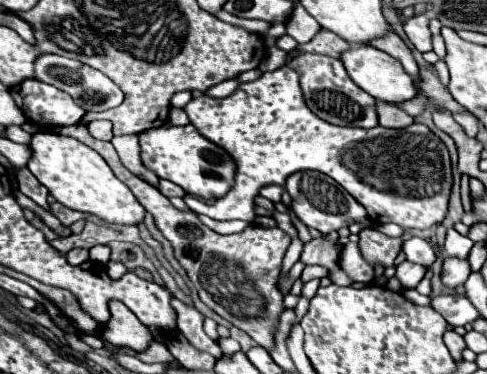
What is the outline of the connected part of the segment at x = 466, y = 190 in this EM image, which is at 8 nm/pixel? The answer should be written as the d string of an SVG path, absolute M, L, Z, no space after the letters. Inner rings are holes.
M467 175L461 176L461 185L460 185L461 200L465 212L471 211L470 204L470 188L469 188L469 177Z

